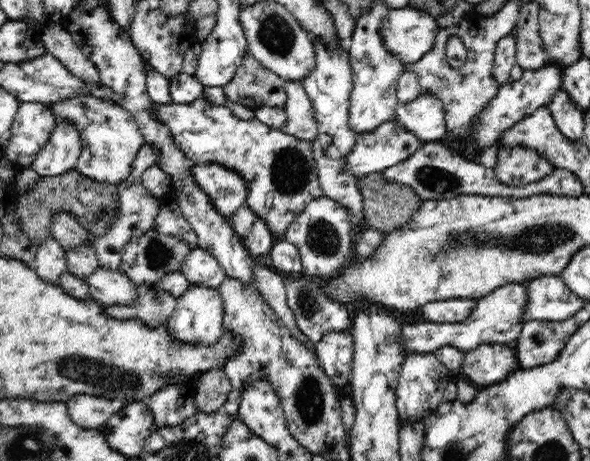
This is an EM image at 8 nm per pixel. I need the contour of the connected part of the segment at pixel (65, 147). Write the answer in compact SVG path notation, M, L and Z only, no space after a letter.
M57 120L47 144L35 156L31 168L44 179L63 176L77 164L81 137L71 121Z

